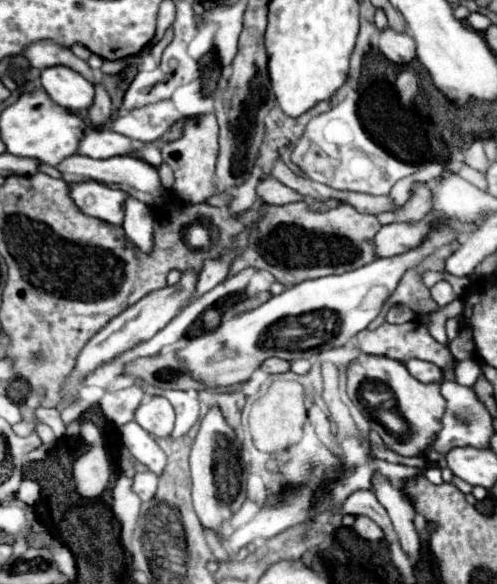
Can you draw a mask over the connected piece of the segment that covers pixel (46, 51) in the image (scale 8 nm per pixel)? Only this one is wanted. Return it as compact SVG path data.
M37 41L37 43L29 45L29 47L23 51L23 55L29 59L31 67L35 67L35 69L39 69L39 71L43 71L43 69L47 69L47 67L63 65L63 67L69 67L69 69L73 69L75 73L83 75L83 77L85 77L89 83L93 83L93 85L99 81L99 79L95 77L93 69L87 65L87 61L75 57L75 55L71 53L71 49L63 49L63 47L59 47L57 43L53 43L53 41Z

